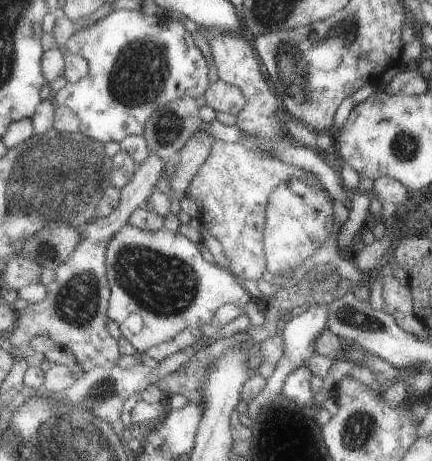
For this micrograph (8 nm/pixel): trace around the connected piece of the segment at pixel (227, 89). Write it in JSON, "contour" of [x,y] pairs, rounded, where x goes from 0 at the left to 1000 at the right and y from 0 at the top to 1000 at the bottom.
{"contour":[[[512,171],[486,178],[484,191],[475,197],[472,217],[484,234],[544,254],[574,226],[574,213],[565,208],[556,191],[516,178]]]}

